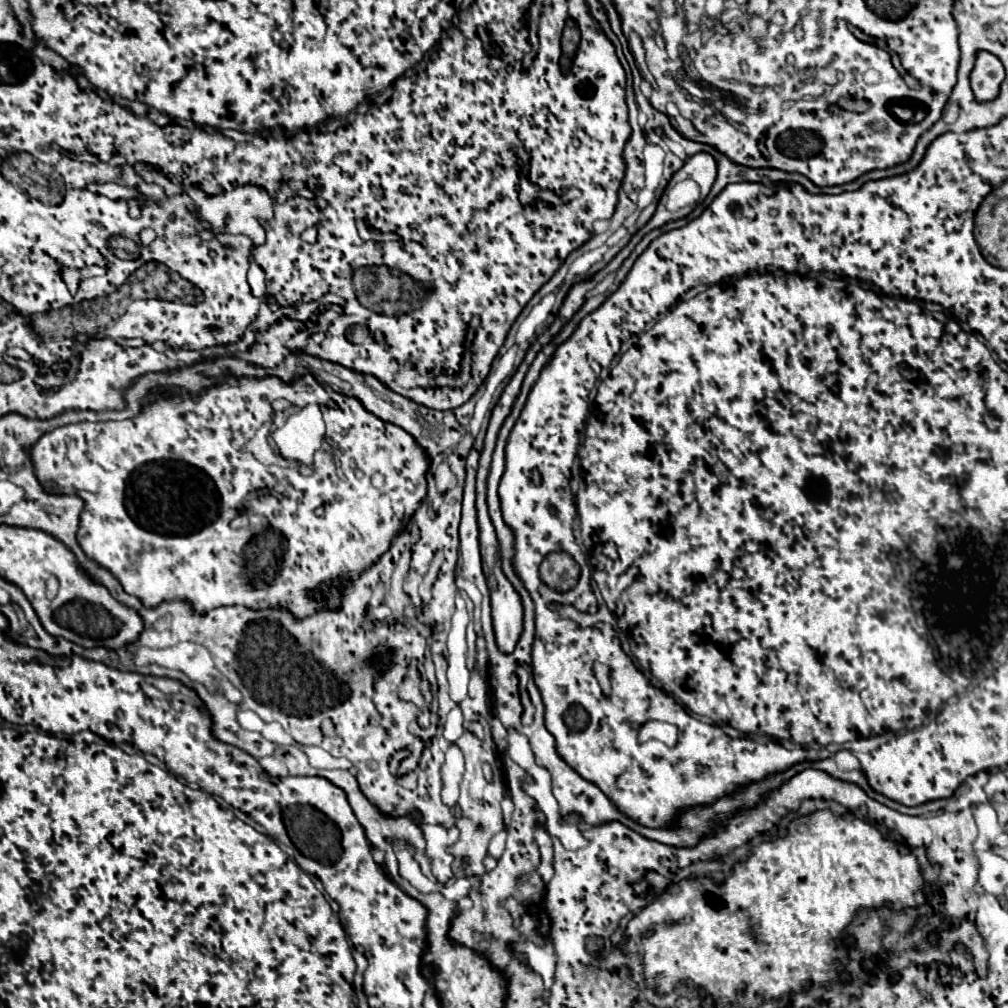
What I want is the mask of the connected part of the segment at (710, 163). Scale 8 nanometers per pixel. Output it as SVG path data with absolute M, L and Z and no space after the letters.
M699 152L691 156L685 162L685 166L673 174L671 182L685 180L685 178L695 178L695 182L701 186L701 198L705 198L717 178L717 160L707 152Z

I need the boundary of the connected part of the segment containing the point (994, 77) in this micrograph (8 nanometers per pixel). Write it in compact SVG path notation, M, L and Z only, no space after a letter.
M987 50L977 52L975 66L969 76L975 98L979 98L981 102L995 98L995 94L999 94L999 84L1003 82L1003 78L1005 74L1003 74L1003 64L999 62L999 58Z

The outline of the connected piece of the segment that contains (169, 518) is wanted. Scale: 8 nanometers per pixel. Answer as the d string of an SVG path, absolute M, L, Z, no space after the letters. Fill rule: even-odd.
M225 374L215 386L205 388L197 396L189 392L171 392L169 388L153 388L153 400L143 404L137 416L121 422L77 422L59 426L45 432L27 452L45 492L75 494L83 498L85 506L77 530L81 550L95 564L109 570L123 590L139 598L143 606L155 608L167 600L183 600L189 602L197 614L207 614L213 608L237 606L239 602L241 608L249 610L285 608L297 620L303 620L319 610L341 608L341 588L333 582L337 578L343 584L357 580L365 568L389 550L391 542L405 530L421 506L421 500L427 494L425 474L431 466L431 458L419 448L411 434L395 424L379 420L353 396L339 392L329 394L322 385L317 387L314 378L308 374L285 384L277 376L237 378ZM307 386L311 386L312 391L308 391ZM279 399L286 399L297 410L309 404L321 406L327 434L317 452L313 474L309 476L303 476L297 466L265 466L255 460L253 454L241 450L251 438L251 428L259 428L265 420L279 420L279 424L283 424L285 412L275 412L271 408L271 404ZM395 428L401 438L393 436ZM377 472L385 478L379 488L371 484L371 478ZM229 528L239 528L239 548L231 548L227 554ZM243 554L247 562L251 562L251 574L247 574L251 584L267 582L267 574L259 570L263 562L275 566L275 562L283 558L277 568L277 578L263 586L251 586L245 578ZM237 572L239 594L231 592L231 588L237 586L231 582L231 576L237 576ZM311 592L319 592L321 596L313 598Z

